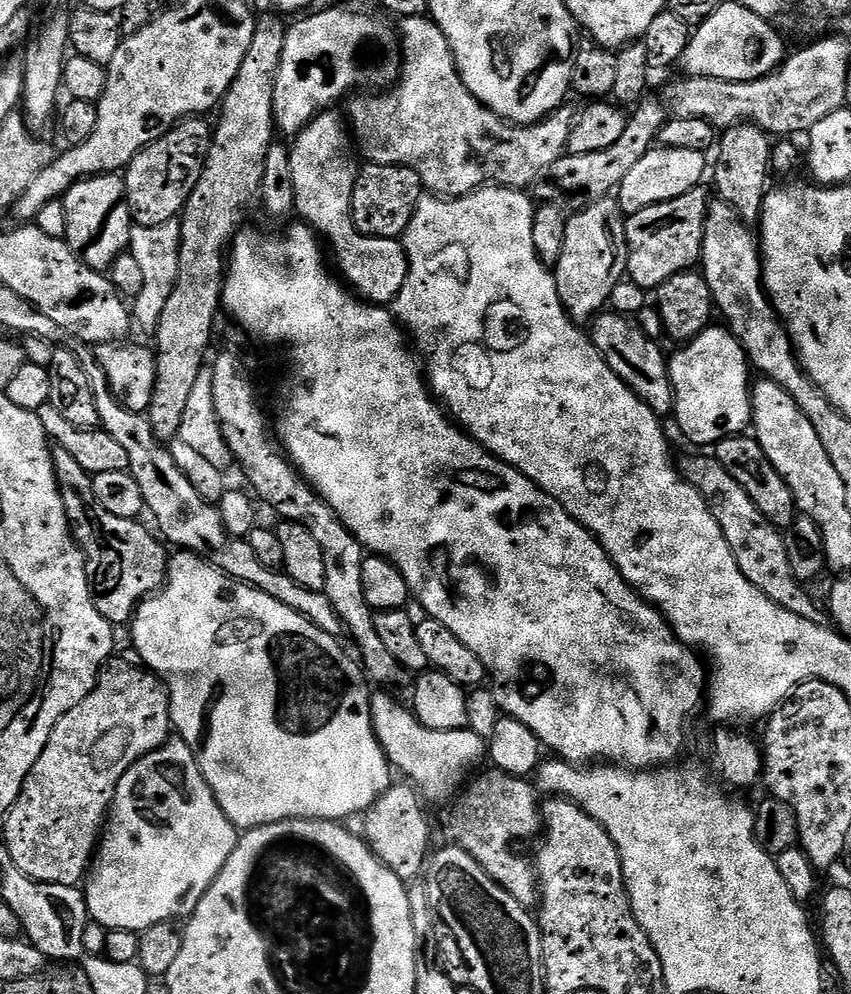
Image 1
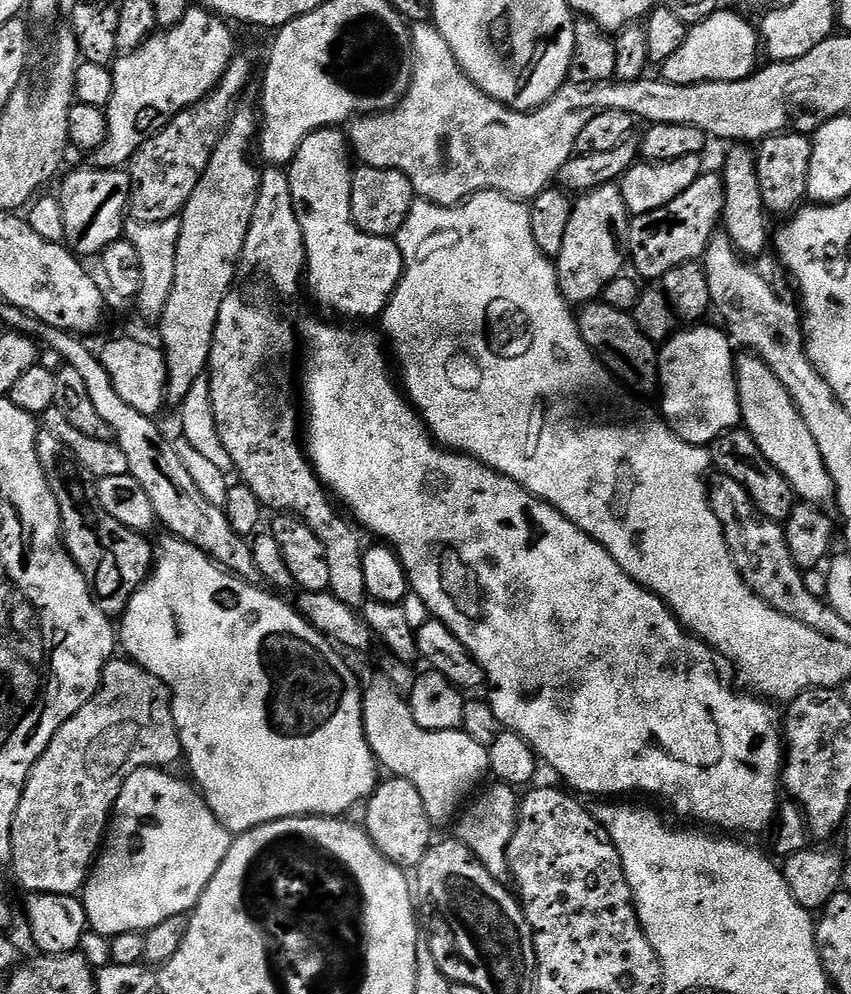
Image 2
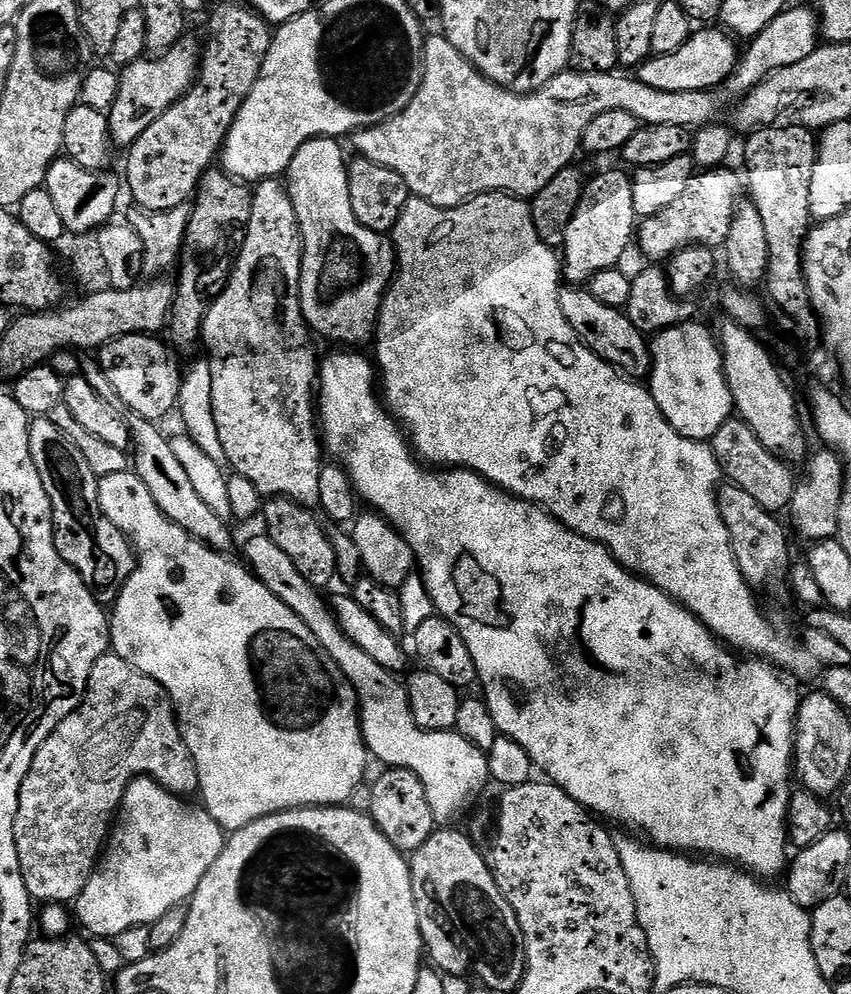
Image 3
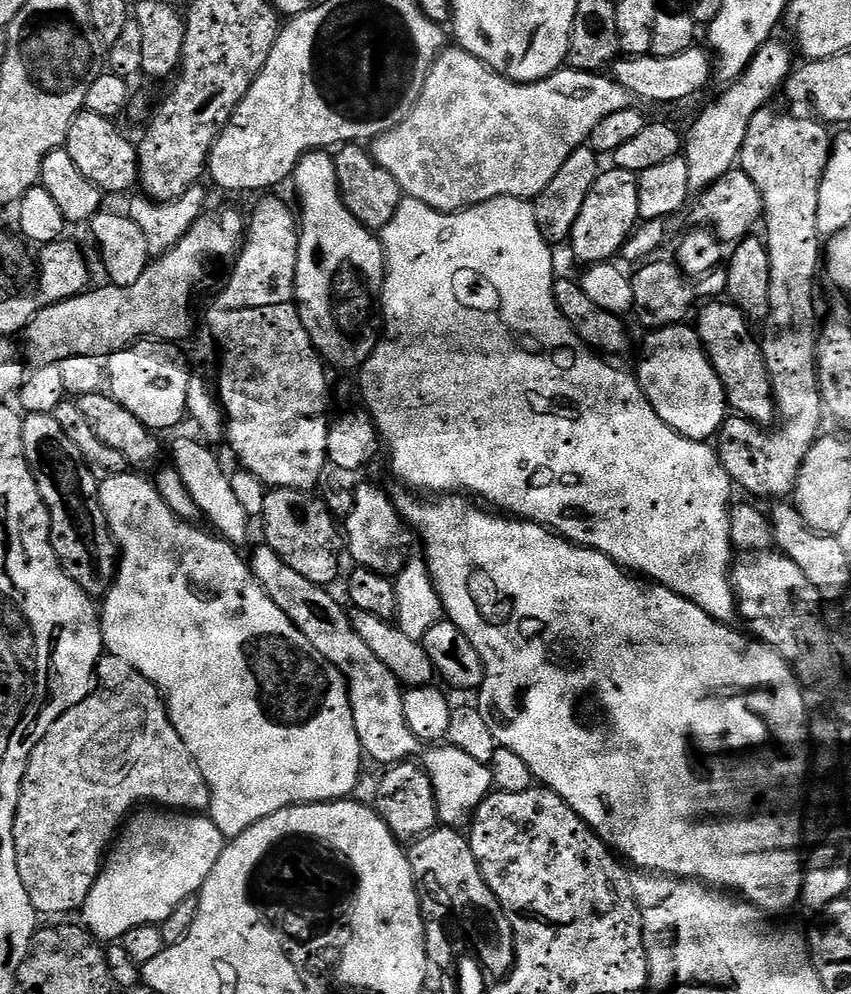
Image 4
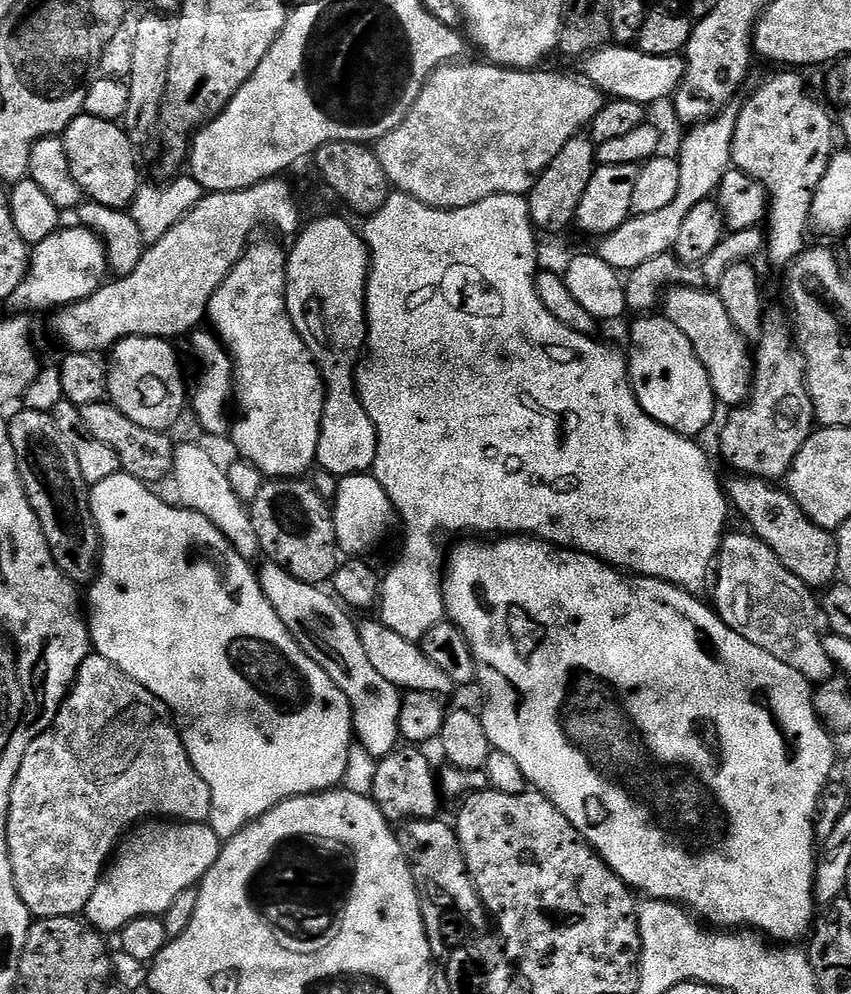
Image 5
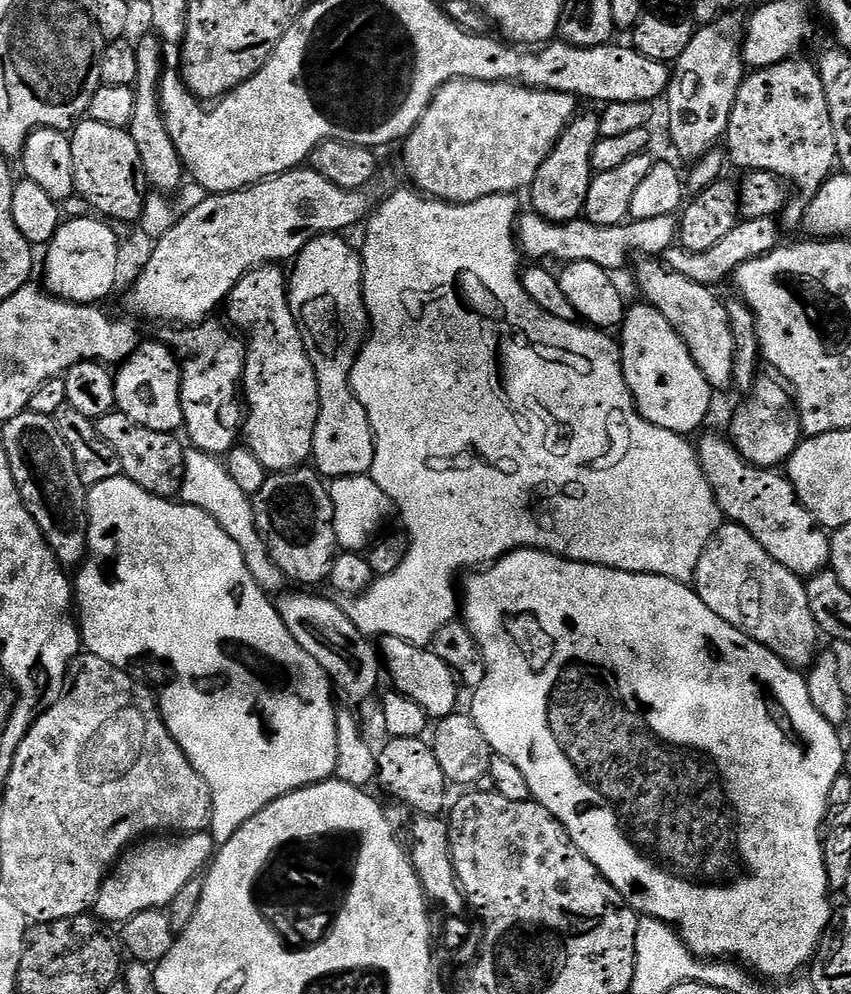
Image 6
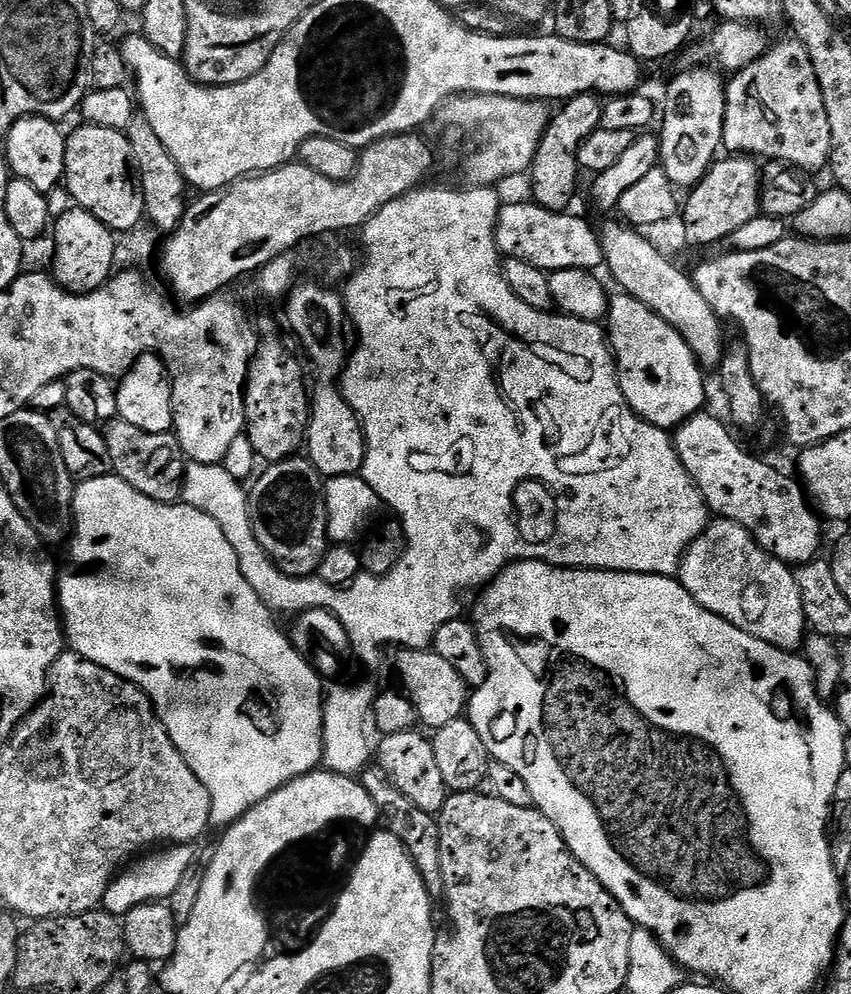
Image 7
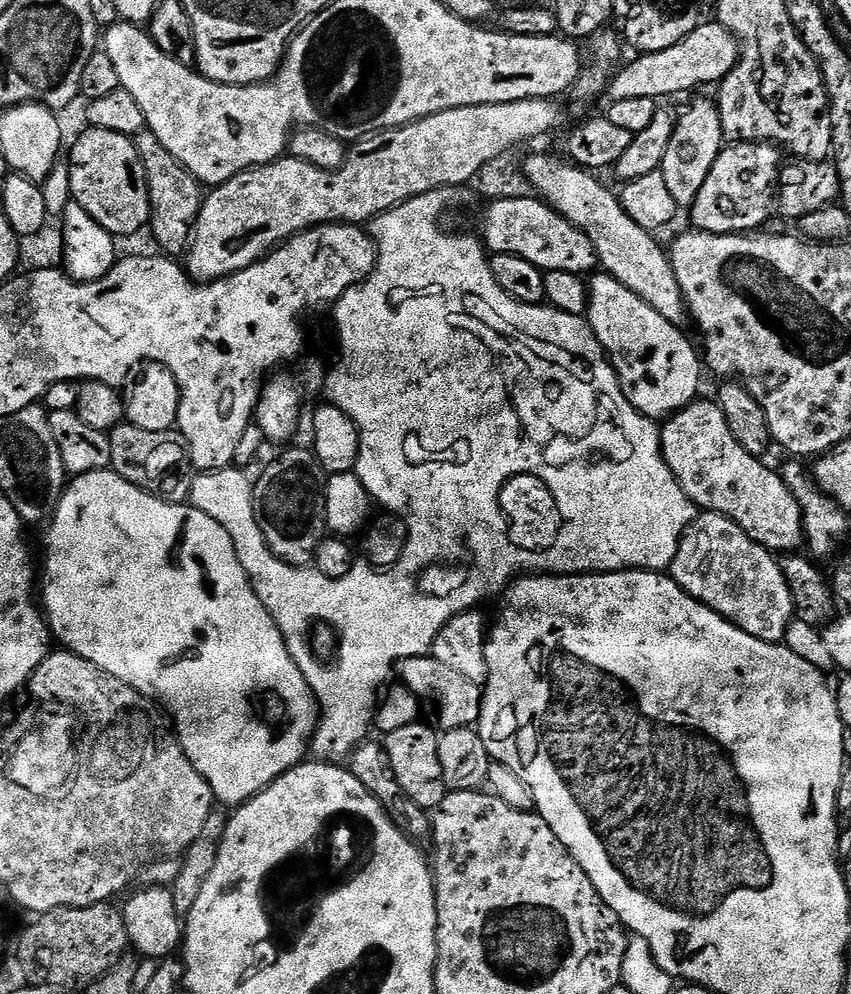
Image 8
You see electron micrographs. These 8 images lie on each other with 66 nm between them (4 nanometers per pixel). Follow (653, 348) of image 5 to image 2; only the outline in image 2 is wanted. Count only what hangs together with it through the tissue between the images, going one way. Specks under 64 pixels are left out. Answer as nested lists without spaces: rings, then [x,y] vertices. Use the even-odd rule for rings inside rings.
[[[688,326],[683,329],[685,332],[676,330],[667,341],[659,345],[659,411],[668,427],[678,434],[678,438],[682,438],[687,444],[711,446],[724,432],[733,431],[741,423],[740,399],[736,389],[737,357],[732,356],[734,344],[727,331],[700,327],[704,326]]]

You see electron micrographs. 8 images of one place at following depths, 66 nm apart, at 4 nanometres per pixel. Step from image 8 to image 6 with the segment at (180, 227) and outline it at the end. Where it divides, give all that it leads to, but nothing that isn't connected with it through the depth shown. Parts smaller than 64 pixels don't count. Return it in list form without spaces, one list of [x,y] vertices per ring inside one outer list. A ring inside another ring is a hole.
[[[147,35],[136,44],[138,78],[134,85],[134,118],[130,118],[126,131],[130,138],[134,138],[134,146],[138,146],[138,158],[142,158],[142,170],[147,187],[157,192],[175,194],[179,192],[181,184],[185,183],[186,169],[166,130],[164,115],[160,110],[160,77],[166,68],[164,56],[160,53],[162,44],[155,35]]]

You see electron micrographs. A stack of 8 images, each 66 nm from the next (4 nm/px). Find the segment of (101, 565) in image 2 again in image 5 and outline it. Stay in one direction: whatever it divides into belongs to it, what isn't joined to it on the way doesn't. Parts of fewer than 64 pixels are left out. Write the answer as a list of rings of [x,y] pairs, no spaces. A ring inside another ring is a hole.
[[[20,410],[16,417],[11,417],[8,429],[20,463],[20,476],[24,480],[28,501],[38,514],[46,542],[50,546],[50,554],[54,554],[54,562],[77,585],[91,585],[100,562],[100,532],[92,513],[92,498],[82,478],[82,466],[78,466],[78,454],[74,454],[70,442],[62,430],[58,430],[56,420],[49,413]]]

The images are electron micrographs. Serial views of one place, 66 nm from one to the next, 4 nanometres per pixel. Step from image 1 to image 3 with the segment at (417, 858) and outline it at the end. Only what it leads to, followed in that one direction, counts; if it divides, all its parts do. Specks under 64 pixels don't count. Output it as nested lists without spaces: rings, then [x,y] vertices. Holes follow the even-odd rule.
[[[388,768],[377,778],[372,789],[372,820],[382,830],[382,834],[402,853],[411,854],[430,838],[438,825],[434,818],[434,810],[430,810],[430,798],[426,798],[426,786],[422,786],[422,778],[405,768]]]

